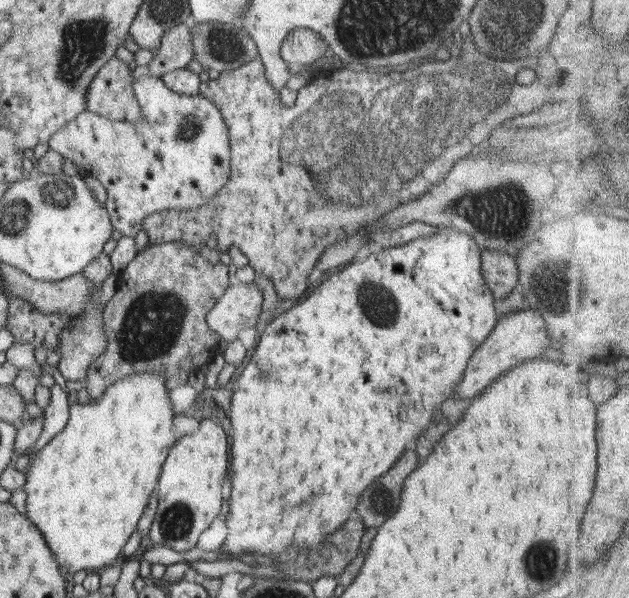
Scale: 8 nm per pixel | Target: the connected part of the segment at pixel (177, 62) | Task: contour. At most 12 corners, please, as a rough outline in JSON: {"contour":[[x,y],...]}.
{"contour":[[171,27],[147,65],[156,77],[185,68],[194,55],[191,28]]}

